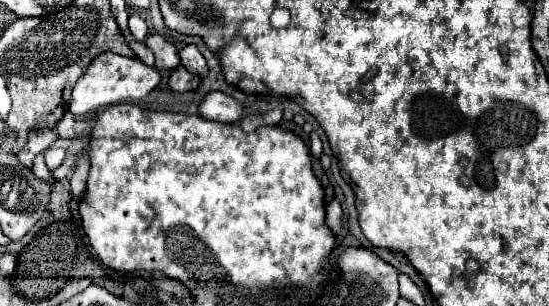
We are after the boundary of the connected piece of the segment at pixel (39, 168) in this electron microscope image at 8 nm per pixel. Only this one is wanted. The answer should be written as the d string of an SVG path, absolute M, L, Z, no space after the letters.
M43 154L37 156L37 160L35 160L35 164L33 164L33 174L35 174L41 182L51 182L51 184L53 184L51 172L47 170L47 166L43 166Z

